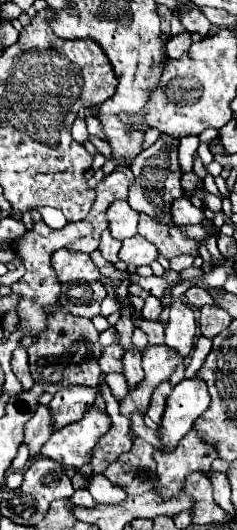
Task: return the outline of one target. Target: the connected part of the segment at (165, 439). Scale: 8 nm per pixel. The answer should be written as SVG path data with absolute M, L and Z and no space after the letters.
M183 379L179 385L175 385L175 389L171 391L171 395L165 401L165 411L161 417L161 425L157 429L157 437L161 441L159 449L161 451L173 451L177 447L177 443L191 431L193 421L209 407L209 393L205 391L205 383L197 381L197 379Z

